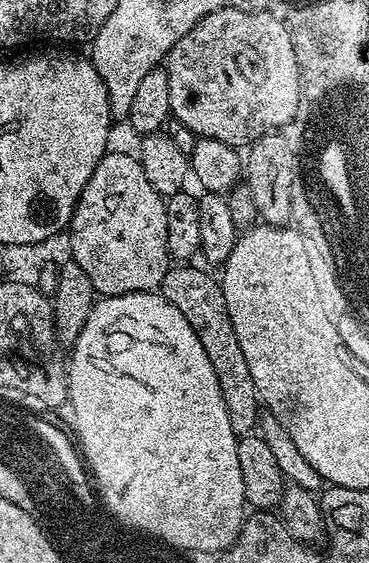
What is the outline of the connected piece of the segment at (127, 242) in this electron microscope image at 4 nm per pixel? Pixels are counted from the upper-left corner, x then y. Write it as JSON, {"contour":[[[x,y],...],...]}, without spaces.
{"contour":[[[112,150],[94,166],[72,215],[70,256],[86,270],[86,278],[101,297],[159,289],[170,267],[164,201],[150,186],[150,178],[135,155]]]}

